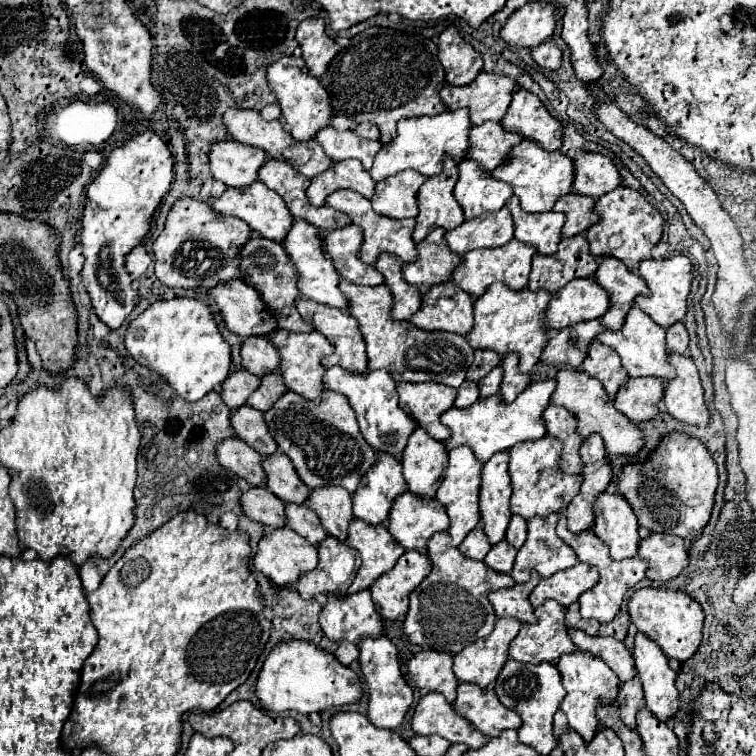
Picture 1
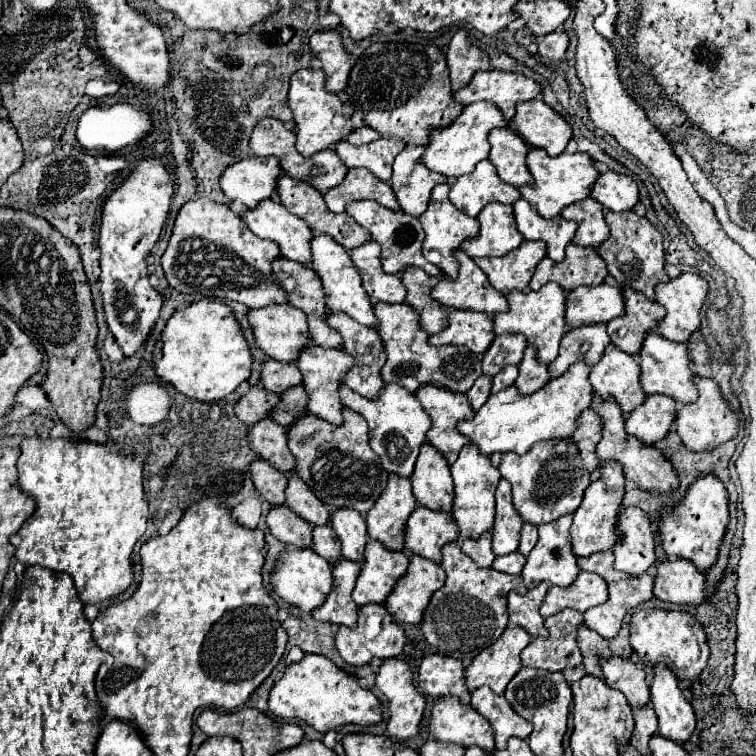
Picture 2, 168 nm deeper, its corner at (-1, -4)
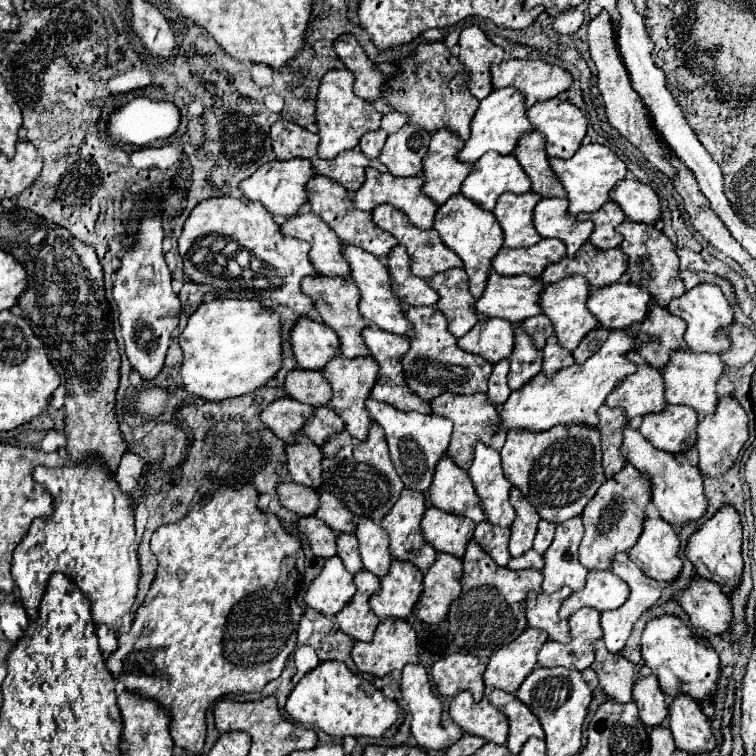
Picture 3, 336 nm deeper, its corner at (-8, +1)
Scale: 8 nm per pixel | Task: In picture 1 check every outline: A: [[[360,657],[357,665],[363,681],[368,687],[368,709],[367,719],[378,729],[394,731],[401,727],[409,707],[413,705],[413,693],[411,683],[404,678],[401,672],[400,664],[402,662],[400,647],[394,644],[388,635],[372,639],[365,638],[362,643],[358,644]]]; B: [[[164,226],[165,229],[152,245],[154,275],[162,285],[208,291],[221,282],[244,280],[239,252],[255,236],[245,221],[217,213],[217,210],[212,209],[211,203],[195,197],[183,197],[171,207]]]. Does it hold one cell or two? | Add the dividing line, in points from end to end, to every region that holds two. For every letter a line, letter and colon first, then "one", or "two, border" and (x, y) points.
A: one
B: one

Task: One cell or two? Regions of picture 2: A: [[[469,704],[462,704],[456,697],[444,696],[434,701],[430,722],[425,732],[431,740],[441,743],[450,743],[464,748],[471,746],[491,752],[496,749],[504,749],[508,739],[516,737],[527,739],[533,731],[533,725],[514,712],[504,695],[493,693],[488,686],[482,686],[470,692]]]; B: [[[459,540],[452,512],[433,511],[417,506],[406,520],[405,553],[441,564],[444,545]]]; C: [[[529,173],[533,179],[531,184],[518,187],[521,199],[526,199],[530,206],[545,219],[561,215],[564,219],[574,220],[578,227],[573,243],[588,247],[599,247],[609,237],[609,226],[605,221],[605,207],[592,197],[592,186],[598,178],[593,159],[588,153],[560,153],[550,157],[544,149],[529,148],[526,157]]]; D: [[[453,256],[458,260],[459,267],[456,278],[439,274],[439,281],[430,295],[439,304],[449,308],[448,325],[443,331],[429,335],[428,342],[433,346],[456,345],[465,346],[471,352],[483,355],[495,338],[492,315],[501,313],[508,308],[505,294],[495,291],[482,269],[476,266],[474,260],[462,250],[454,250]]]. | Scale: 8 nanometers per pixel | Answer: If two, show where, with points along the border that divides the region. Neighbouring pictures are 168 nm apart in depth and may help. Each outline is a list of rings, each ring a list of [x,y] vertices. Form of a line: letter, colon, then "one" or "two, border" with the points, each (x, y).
A: two, border (468, 704), (490, 725), (493, 730), (495, 747)
B: one
C: two, border (588, 197), (569, 204), (560, 214)
D: two, border (449, 308), (469, 308), (491, 316)

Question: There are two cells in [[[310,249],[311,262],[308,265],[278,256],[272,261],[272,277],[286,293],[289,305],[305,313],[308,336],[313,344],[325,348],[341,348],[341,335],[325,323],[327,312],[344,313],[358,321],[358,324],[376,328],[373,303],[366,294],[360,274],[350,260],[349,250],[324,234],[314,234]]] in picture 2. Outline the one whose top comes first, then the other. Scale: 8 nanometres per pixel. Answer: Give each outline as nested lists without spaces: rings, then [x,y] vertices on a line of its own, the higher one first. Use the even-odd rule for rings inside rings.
[[[314,234],[310,241],[311,262],[308,266],[318,275],[324,290],[327,310],[331,313],[344,313],[358,324],[376,328],[377,320],[373,312],[373,303],[368,298],[360,274],[350,260],[349,250],[324,234]]]
[[[278,256],[272,261],[272,277],[278,282],[278,285],[284,290],[287,297],[287,302],[295,309],[305,313],[308,324],[308,336],[313,344],[325,348],[341,348],[342,337],[335,329],[331,329],[325,323],[325,315],[327,315],[327,307],[325,301],[324,290],[322,290],[321,282],[313,272],[313,269],[308,265],[298,263],[298,261],[291,261]]]

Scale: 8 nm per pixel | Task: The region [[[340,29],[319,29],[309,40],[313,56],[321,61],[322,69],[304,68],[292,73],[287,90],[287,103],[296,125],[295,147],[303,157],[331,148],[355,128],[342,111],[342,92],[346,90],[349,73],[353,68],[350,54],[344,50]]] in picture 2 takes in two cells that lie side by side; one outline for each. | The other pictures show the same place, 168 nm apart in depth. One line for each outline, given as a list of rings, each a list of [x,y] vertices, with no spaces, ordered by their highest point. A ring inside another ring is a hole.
[[[320,28],[309,40],[311,53],[321,61],[325,88],[339,95],[346,90],[349,73],[353,68],[350,54],[344,50],[342,35],[340,29]]]
[[[304,68],[292,73],[287,90],[287,103],[296,125],[295,147],[303,157],[331,148],[355,128],[342,111],[342,97],[325,88],[322,69]]]

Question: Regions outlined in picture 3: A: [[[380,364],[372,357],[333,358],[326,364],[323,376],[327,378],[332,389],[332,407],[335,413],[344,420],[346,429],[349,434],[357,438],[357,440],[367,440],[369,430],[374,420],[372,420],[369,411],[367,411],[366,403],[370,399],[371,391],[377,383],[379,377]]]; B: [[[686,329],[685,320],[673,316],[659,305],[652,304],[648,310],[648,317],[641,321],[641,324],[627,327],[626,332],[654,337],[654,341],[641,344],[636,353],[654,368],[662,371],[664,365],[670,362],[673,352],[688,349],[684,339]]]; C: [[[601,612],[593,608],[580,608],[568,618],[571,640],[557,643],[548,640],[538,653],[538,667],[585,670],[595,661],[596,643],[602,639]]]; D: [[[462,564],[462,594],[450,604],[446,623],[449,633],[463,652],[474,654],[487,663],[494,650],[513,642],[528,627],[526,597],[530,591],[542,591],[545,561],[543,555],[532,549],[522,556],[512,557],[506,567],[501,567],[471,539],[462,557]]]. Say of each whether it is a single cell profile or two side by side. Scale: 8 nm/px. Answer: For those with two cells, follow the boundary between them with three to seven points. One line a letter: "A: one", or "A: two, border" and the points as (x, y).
A: one
B: one
C: one
D: two, border (506, 567), (513, 570), (532, 568), (541, 571)

